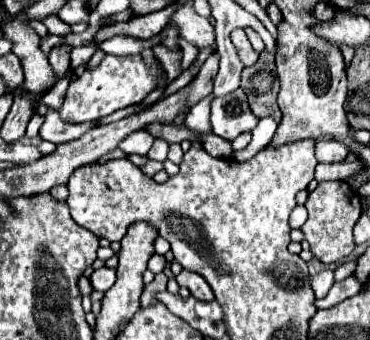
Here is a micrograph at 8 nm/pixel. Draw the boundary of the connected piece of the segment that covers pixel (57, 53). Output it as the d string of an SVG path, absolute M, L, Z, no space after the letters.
M57 45L57 47L53 47L51 49L51 53L49 53L49 63L51 63L51 67L55 69L55 73L57 73L57 79L61 79L65 73L67 73L67 69L69 69L69 63L71 63L71 45Z

